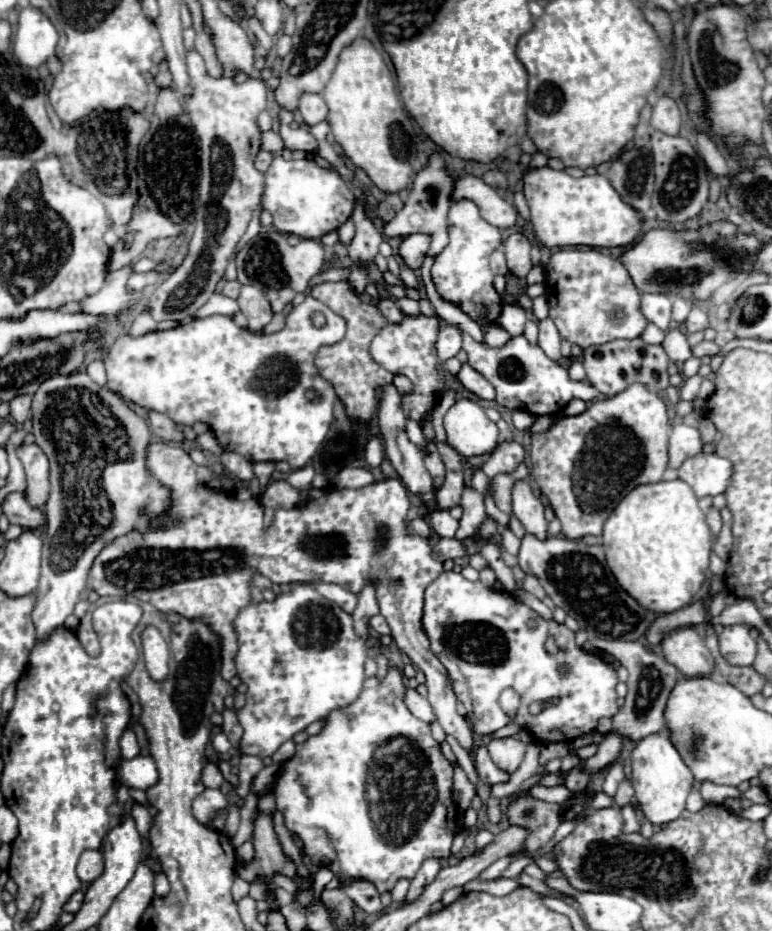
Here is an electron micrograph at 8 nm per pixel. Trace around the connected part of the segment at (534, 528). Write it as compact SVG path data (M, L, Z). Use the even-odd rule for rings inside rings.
M517 482L513 488L513 512L525 530L539 540L549 538L549 522L545 520L545 506L533 496L527 482Z

